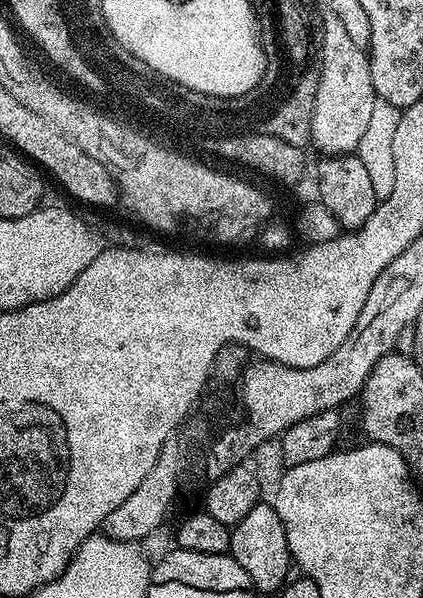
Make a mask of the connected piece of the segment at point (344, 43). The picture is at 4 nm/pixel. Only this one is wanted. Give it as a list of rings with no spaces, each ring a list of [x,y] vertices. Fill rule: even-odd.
[[[326,16],[321,24],[321,68],[311,118],[311,144],[325,156],[344,156],[356,153],[359,138],[363,138],[367,130],[371,110],[378,98],[371,82],[371,66],[366,49],[355,46],[337,16]]]

